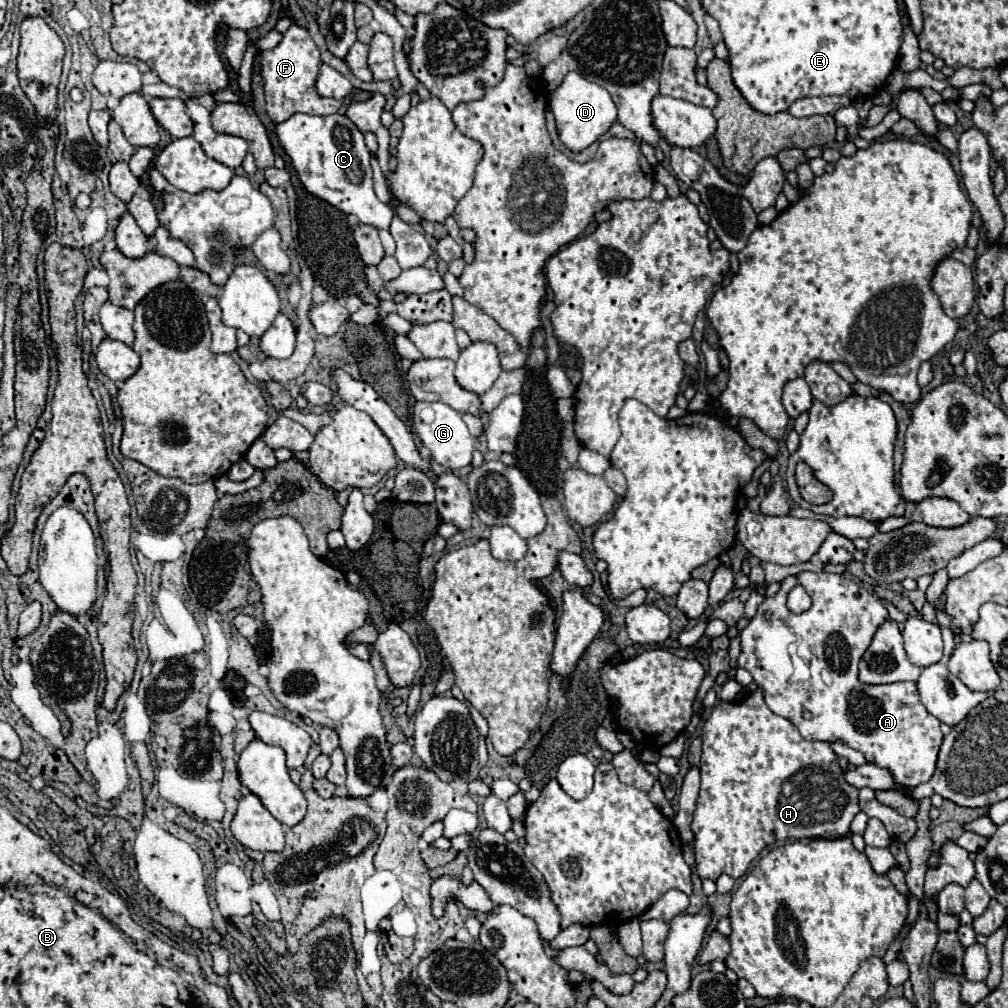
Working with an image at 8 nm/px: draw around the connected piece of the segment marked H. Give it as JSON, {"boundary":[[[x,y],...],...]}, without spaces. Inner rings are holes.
{"boundary":[[[756,690],[752,694],[748,694],[742,702],[720,702],[718,706],[714,706],[712,714],[708,716],[704,730],[702,730],[702,762],[700,762],[700,774],[702,774],[702,786],[700,786],[700,798],[698,798],[698,806],[694,812],[694,820],[692,820],[692,832],[696,836],[694,840],[694,856],[696,856],[696,870],[700,878],[710,878],[710,880],[718,880],[720,874],[728,874],[734,880],[738,880],[740,876],[746,874],[748,866],[752,864],[752,860],[770,844],[774,842],[782,842],[788,838],[840,838],[846,836],[850,832],[850,822],[852,818],[860,812],[858,806],[858,790],[850,784],[844,782],[842,776],[842,768],[838,764],[838,756],[832,752],[828,742],[808,742],[800,736],[798,728],[782,718],[776,716],[774,712],[770,712],[770,708],[766,706],[762,692]]]}

